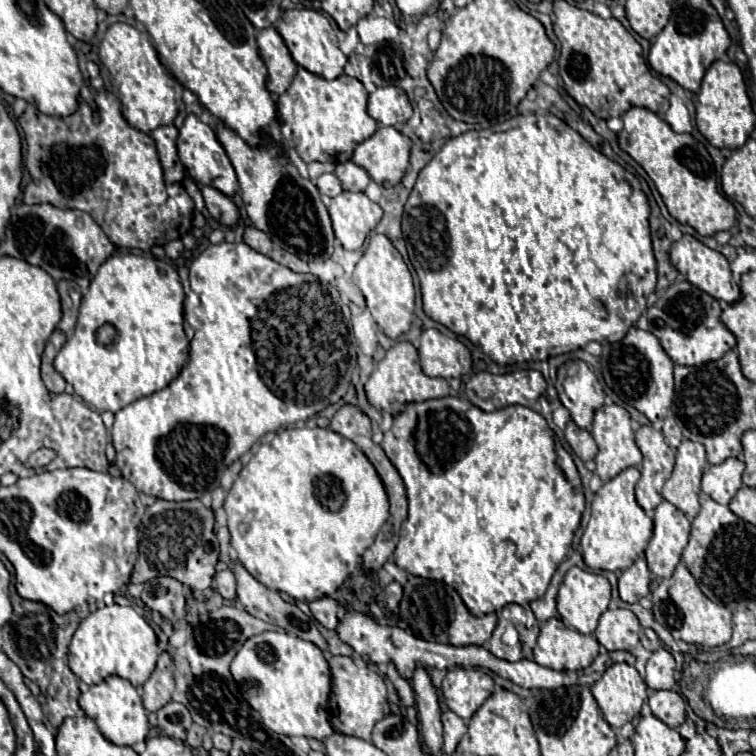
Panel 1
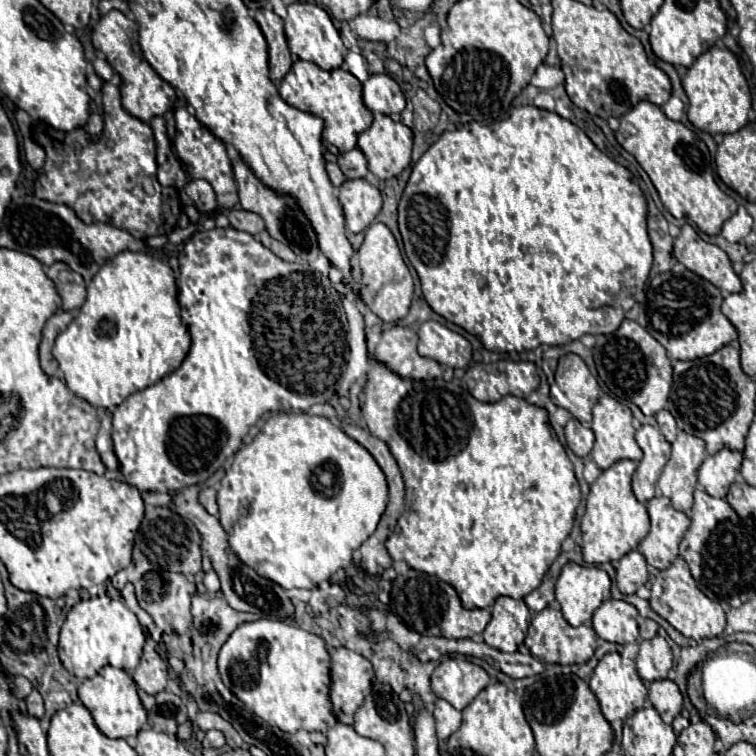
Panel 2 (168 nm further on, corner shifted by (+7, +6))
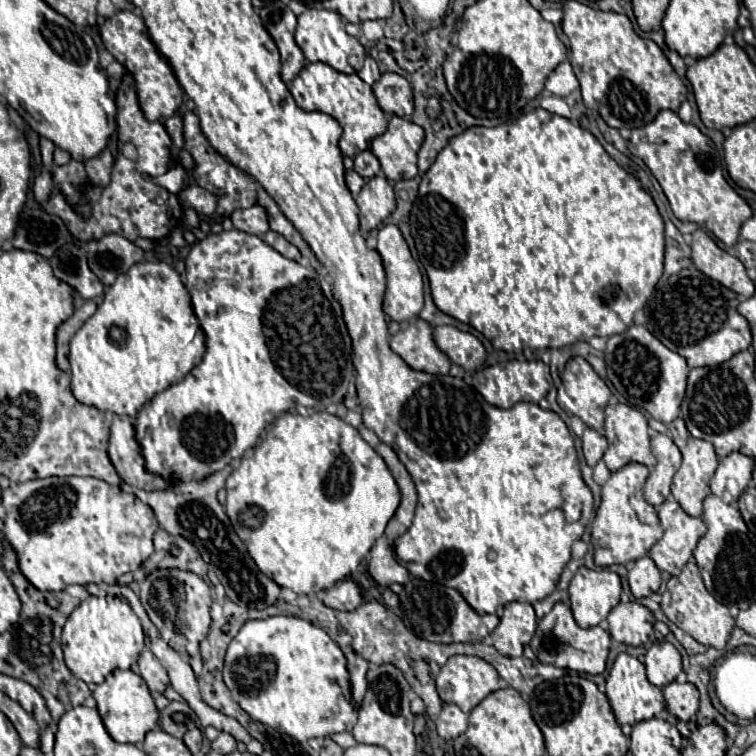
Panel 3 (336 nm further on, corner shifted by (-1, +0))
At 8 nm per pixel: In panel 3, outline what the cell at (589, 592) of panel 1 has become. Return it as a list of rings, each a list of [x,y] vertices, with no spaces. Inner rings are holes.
[[[581,566],[569,584],[569,598],[575,622],[581,628],[601,624],[613,606],[619,604],[622,585],[609,568],[589,570]]]

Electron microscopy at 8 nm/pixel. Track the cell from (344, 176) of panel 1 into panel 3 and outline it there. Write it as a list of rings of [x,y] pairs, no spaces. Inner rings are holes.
[[[365,150],[365,152],[357,154],[353,162],[355,162],[355,168],[353,168],[353,170],[355,170],[359,176],[363,176],[365,180],[369,180],[369,178],[373,178],[373,176],[377,176],[377,174],[381,172],[379,160],[371,154],[371,150]]]

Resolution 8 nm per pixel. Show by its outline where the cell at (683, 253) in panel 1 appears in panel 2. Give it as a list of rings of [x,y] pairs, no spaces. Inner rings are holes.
[[[685,224],[675,238],[675,258],[717,288],[741,292],[741,280],[735,274],[729,256],[719,246],[701,240],[689,224]]]

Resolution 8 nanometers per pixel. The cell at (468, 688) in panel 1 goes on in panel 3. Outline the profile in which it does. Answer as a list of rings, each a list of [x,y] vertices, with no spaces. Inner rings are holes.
[[[451,656],[435,682],[441,700],[459,706],[465,714],[485,696],[499,690],[497,670],[477,656]]]

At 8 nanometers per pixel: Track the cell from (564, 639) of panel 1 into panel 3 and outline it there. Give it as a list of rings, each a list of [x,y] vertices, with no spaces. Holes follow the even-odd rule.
[[[557,602],[553,610],[539,620],[537,632],[529,646],[537,654],[539,662],[543,664],[553,664],[557,668],[569,668],[569,670],[577,670],[585,674],[601,674],[607,664],[611,638],[609,638],[609,632],[603,630],[601,626],[579,628],[577,622],[573,620],[571,608],[563,602]]]

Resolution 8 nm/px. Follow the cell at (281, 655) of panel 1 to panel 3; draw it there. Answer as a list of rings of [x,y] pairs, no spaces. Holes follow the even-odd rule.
[[[295,616],[249,620],[231,640],[223,680],[235,702],[253,718],[305,742],[335,732],[351,732],[357,708],[351,704],[347,660],[329,634]]]

